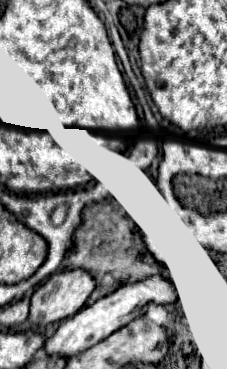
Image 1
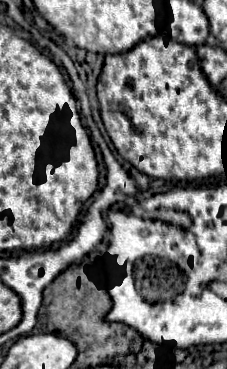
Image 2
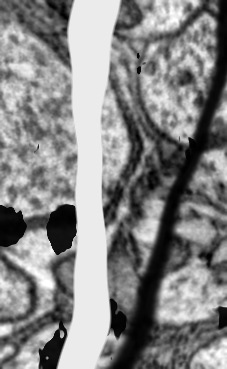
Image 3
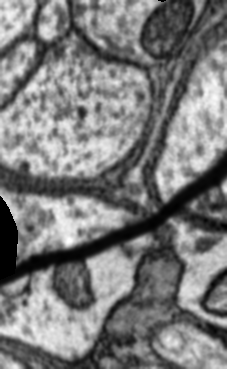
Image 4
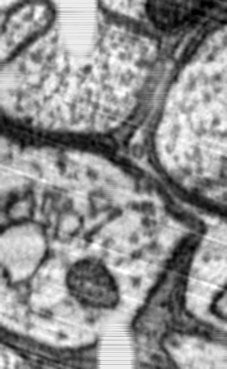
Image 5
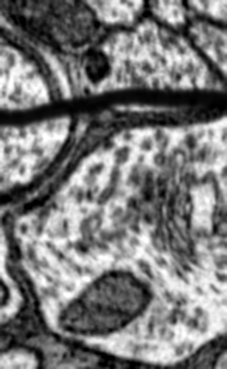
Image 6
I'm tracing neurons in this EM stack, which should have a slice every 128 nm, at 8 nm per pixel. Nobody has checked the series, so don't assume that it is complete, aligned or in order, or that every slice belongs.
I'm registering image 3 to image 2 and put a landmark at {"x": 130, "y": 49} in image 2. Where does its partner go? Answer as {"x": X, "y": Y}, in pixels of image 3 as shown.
{"x": 182, "y": 28}

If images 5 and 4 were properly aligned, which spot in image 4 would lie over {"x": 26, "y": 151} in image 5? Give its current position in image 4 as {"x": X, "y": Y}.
{"x": 31, "y": 200}

